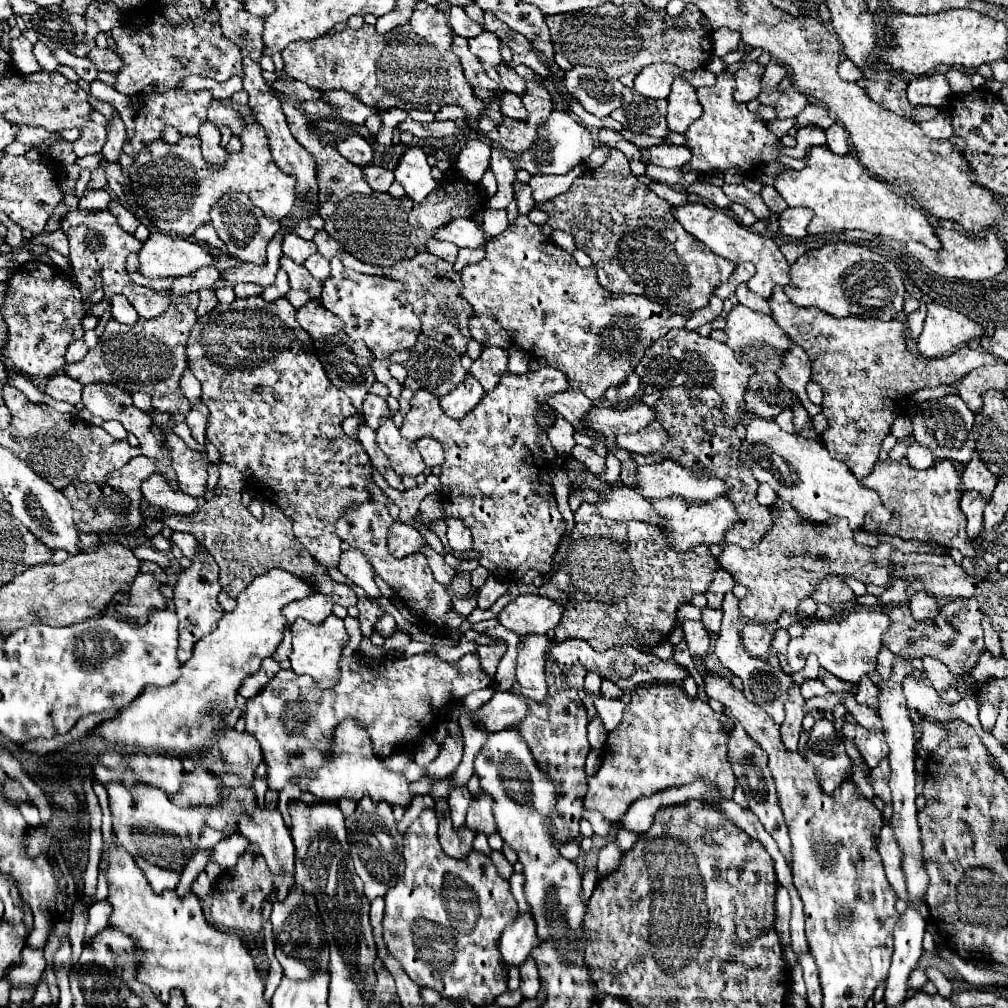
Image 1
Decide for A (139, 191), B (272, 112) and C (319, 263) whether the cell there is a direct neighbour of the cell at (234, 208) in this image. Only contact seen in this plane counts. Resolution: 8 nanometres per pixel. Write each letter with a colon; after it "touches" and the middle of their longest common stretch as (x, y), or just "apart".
A: touches (251, 202)
B: apart
C: apart

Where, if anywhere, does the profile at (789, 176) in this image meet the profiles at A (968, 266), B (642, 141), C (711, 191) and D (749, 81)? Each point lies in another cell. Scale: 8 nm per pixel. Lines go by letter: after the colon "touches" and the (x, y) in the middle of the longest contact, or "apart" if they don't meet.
A: touches (926, 245)
B: apart
C: apart
D: apart

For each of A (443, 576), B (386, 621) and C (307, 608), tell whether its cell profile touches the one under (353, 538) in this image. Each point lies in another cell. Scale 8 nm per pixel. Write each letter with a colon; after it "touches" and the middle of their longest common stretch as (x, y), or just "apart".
A: touches (431, 569)
B: apart
C: apart

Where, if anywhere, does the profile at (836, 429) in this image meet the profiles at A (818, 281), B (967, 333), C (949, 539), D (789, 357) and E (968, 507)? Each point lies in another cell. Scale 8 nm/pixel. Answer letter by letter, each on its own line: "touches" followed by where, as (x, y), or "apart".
A: touches (829, 313)
B: touches (939, 357)
C: touches (871, 471)
D: touches (806, 355)
E: apart

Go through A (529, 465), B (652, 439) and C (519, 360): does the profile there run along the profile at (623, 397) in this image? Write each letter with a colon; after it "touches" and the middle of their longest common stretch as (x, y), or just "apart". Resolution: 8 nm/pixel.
A: apart
B: apart
C: apart

